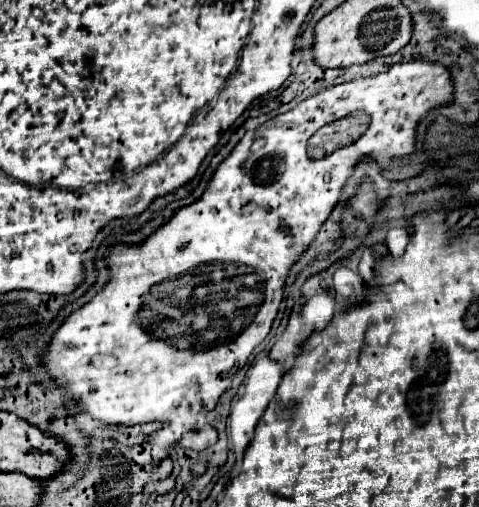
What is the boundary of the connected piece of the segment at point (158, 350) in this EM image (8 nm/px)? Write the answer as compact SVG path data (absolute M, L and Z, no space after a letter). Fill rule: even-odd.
M410 61L410 63L392 65L386 73L380 73L380 75L374 75L374 77L364 77L364 79L354 79L354 81L350 81L350 83L334 85L334 87L330 87L330 89L326 89L326 91L322 91L322 93L318 93L318 95L314 95L314 97L310 97L310 99L298 103L292 111L282 113L282 115L278 115L278 117L266 121L264 125L256 127L254 131L246 131L244 139L236 145L236 149L230 153L230 157L224 159L224 161L220 163L220 167L216 169L212 181L208 183L208 189L204 191L204 195L200 197L200 201L196 201L194 205L188 205L188 207L178 209L178 211L174 213L174 217L172 217L164 227L160 227L154 235L150 235L142 245L136 245L136 247L118 245L118 247L114 247L114 255L110 255L110 257L106 259L106 261L110 263L110 275L112 275L112 279L108 281L108 285L106 285L106 287L104 287L88 305L84 305L82 309L74 311L74 313L64 321L64 325L56 331L52 345L48 347L48 351L46 351L46 355L44 355L44 365L42 365L42 369L50 371L52 377L54 377L54 381L56 381L58 385L66 387L70 393L76 393L76 395L78 395L78 407L80 407L84 413L90 413L94 419L108 421L108 423L122 423L122 425L128 425L128 427L140 425L140 423L152 423L152 421L172 421L172 419L186 421L186 425L188 425L190 429L198 429L198 427L206 425L208 413L218 405L222 393L230 387L230 377L236 375L236 371L242 369L242 367L246 365L246 361L248 361L248 357L252 355L252 351L254 351L254 349L264 341L264 337L268 335L270 323L274 321L274 317L276 317L276 313L278 313L278 305L280 305L280 301L282 301L282 291L284 291L284 283L286 283L286 277L288 277L288 273L290 273L290 267L302 257L304 251L308 251L308 247L310 247L310 243L316 239L320 227L324 225L324 221L328 219L328 215L332 213L332 209L340 203L340 189L344 187L346 179L352 175L352 171L354 171L354 167L358 165L358 161L362 161L364 157L370 157L370 159L374 159L376 163L380 163L382 169L388 169L388 167L392 165L394 159L406 159L406 157L410 157L412 153L416 153L416 127L418 127L418 123L420 123L432 109L442 107L442 105L448 105L448 103L452 103L452 99L454 99L454 81L452 81L450 69L448 69L446 65L442 65L442 63L430 63L430 61ZM354 111L366 111L366 113L370 115L372 123L370 123L368 131L366 131L356 143L352 143L352 145L348 145L348 147L342 147L342 149L334 151L334 153L328 155L328 157L312 159L312 157L308 155L308 145L306 145L306 141L308 141L320 127L324 127L324 125L336 121L336 119L342 119L342 117L346 117L346 115L350 115L350 113L354 113ZM212 261L222 261L222 263L244 263L244 265L248 265L248 267L254 267L254 269L264 277L264 299L266 299L264 303L270 307L270 313L264 313L264 315L266 315L270 321L268 321L266 325L256 327L256 329L244 329L244 331L242 331L240 335L236 335L234 339L230 339L230 341L226 341L226 343L222 343L222 345L216 345L216 347L196 349L196 347L192 345L192 351L186 351L186 349L182 351L182 349L174 347L174 345L167 341L148 336L148 334L144 332L142 325L138 325L138 321L136 321L136 317L138 317L140 309L142 309L140 297L142 297L144 293L148 293L152 285L158 285L158 283L162 283L162 281L168 281L168 279L172 279L172 277L176 277L176 275L180 275L180 273L192 269L192 267L198 267L198 265L204 265L204 263L212 263Z

